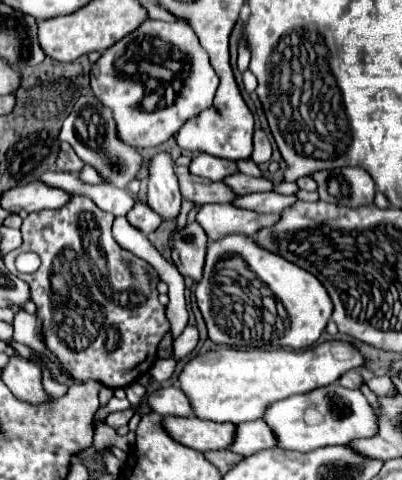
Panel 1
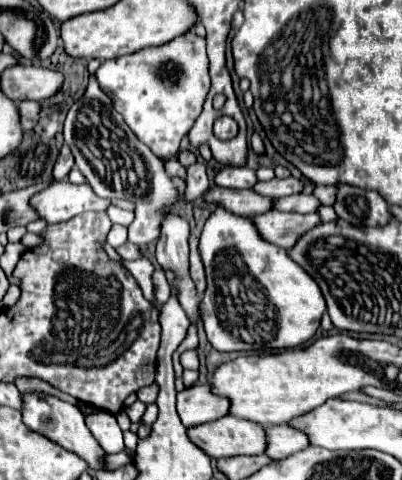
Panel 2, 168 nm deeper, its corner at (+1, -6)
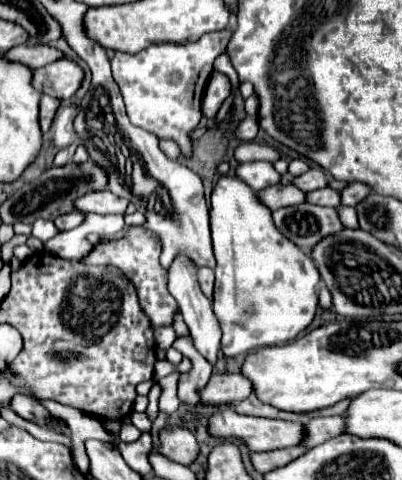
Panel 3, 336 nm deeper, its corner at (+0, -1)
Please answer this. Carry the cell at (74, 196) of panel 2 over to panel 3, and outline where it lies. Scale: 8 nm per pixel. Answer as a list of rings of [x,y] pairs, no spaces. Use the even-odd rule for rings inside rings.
[[[95,191],[95,193],[87,193],[85,197],[79,197],[75,201],[77,209],[81,209],[83,213],[125,213],[129,199],[117,197],[111,191]]]

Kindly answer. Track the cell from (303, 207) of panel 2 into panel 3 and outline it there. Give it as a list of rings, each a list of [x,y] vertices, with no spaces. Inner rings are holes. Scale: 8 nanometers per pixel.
[[[319,189],[319,191],[311,191],[307,193],[307,201],[313,205],[323,205],[323,207],[339,207],[339,191],[337,189]]]

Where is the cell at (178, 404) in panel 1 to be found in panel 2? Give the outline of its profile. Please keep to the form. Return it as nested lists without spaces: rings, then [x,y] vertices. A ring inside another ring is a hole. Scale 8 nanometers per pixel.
[[[194,384],[178,392],[178,416],[184,426],[198,426],[228,414],[228,400],[214,396],[208,384]]]

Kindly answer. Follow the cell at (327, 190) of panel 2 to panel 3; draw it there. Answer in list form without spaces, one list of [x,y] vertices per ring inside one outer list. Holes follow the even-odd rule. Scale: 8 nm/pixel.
[[[351,183],[349,187],[345,187],[345,189],[341,191],[341,195],[343,195],[343,205],[355,207],[359,201],[363,201],[363,197],[367,197],[367,193],[371,193],[371,187],[369,187],[369,185]]]

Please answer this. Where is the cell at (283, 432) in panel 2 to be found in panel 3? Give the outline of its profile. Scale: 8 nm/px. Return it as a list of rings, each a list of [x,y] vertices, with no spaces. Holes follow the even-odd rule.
[[[333,415],[333,417],[317,417],[311,423],[305,425],[305,447],[321,445],[323,441],[329,441],[331,437],[337,437],[345,433],[345,415]]]

